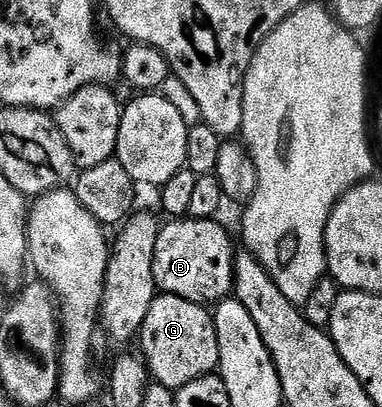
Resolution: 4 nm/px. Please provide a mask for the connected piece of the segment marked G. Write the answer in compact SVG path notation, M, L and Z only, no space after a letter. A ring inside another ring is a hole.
M169 293L157 296L156 302L144 320L144 328L138 334L138 342L144 348L143 360L155 384L179 391L203 377L213 376L220 367L220 348L213 314L190 299L175 297Z

